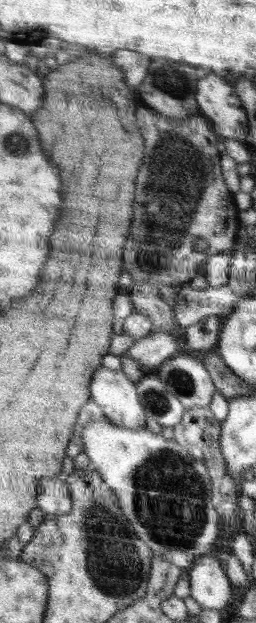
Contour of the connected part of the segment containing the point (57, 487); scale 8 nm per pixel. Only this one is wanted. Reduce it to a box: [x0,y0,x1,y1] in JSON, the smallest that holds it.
[37,478,71,516]

